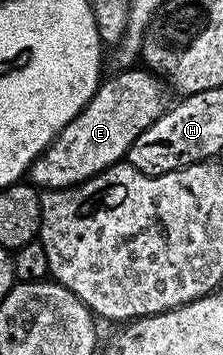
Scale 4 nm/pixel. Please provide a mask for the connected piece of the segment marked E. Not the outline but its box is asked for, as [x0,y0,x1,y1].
[29,66,163,190]

